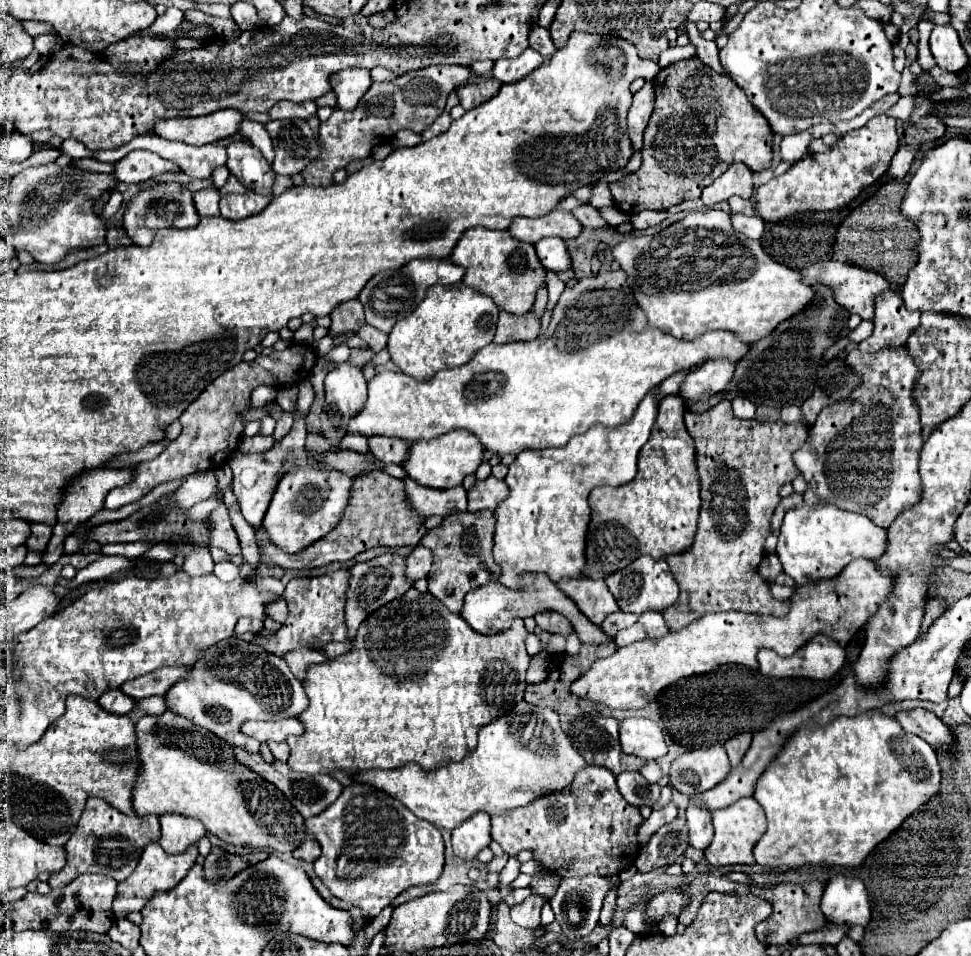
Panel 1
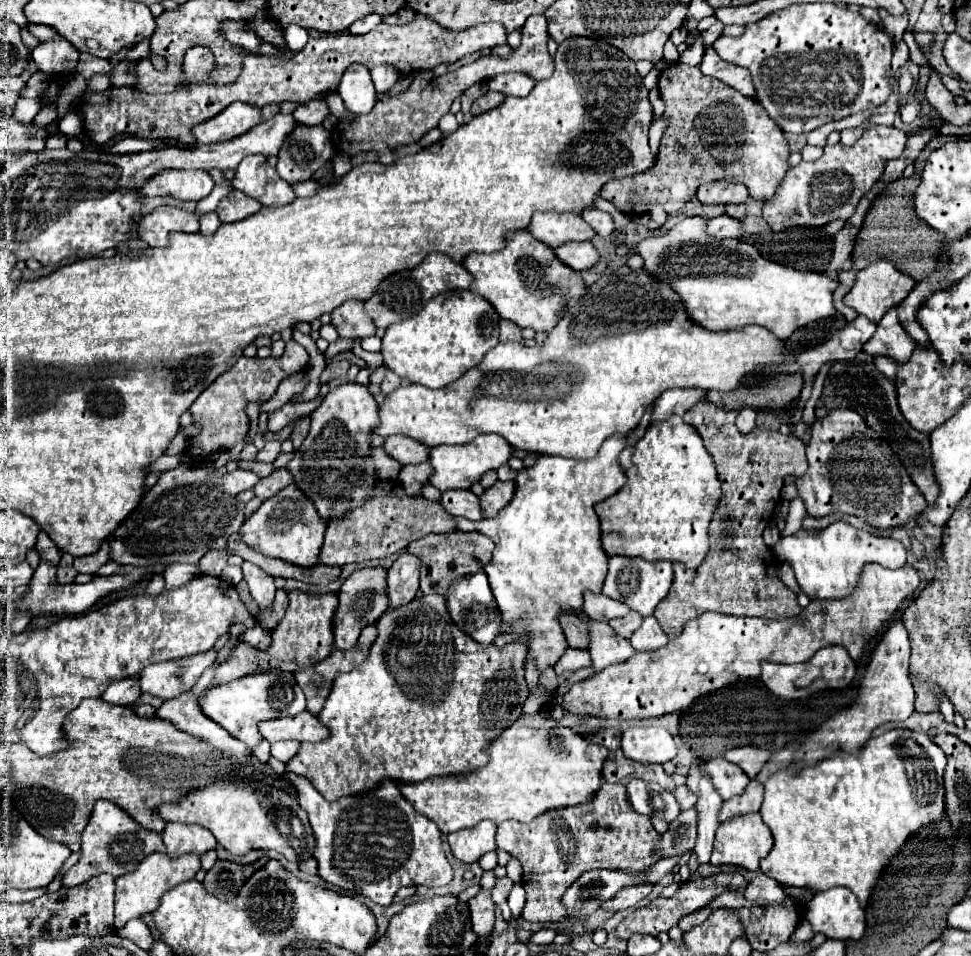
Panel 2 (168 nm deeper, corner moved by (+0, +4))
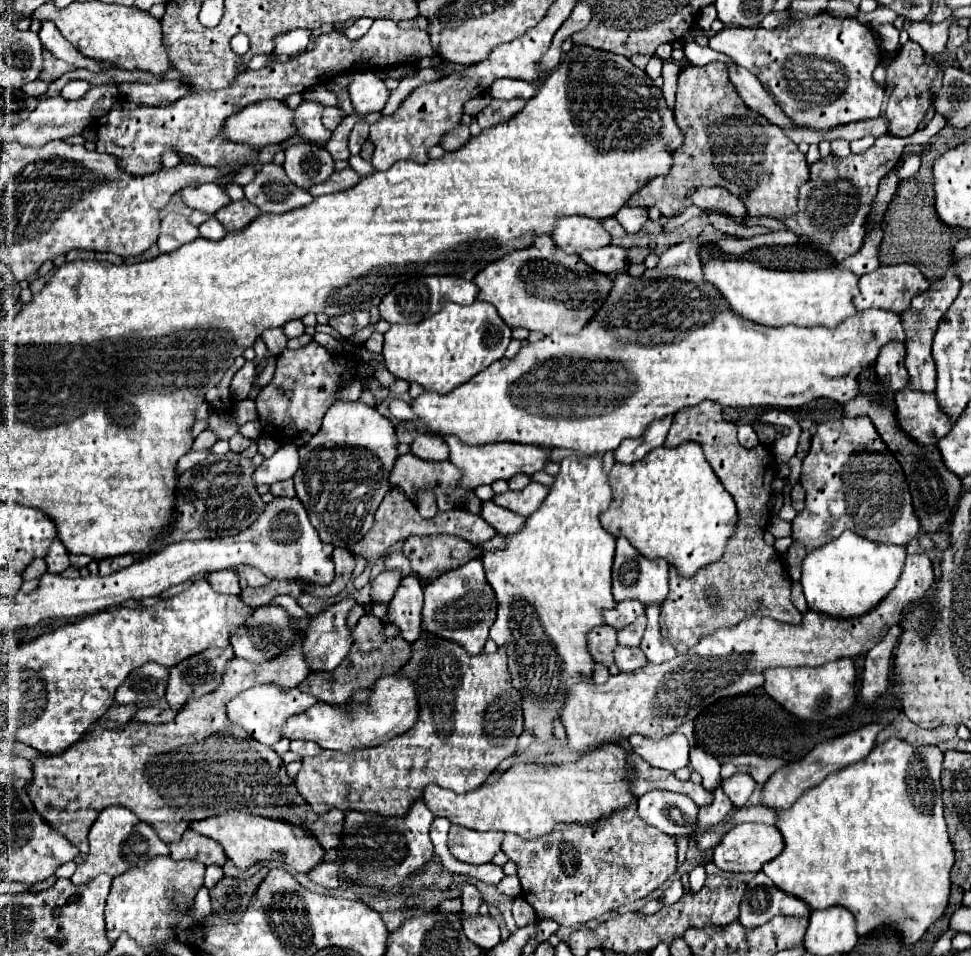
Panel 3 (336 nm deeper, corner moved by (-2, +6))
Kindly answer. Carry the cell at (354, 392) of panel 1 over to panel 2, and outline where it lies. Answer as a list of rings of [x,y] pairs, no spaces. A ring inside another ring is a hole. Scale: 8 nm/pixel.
[[[346,382],[332,388],[310,418],[310,432],[300,446],[300,452],[286,466],[292,472],[298,488],[302,488],[302,492],[314,500],[318,514],[332,520],[342,516],[346,510],[360,506],[376,480],[374,464],[368,460],[368,450],[372,448],[368,436],[372,434],[372,428],[380,424],[378,404],[364,384]]]

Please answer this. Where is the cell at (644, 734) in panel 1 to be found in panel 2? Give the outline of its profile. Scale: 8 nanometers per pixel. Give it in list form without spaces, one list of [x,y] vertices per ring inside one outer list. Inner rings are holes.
[[[660,726],[624,730],[622,750],[626,758],[638,762],[656,762],[656,764],[672,760],[678,752],[672,734]]]

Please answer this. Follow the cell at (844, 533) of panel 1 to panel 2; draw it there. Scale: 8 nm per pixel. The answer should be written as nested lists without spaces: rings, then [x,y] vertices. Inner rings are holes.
[[[838,520],[824,530],[802,528],[792,536],[782,536],[772,546],[772,552],[778,560],[792,566],[799,587],[810,600],[850,596],[858,584],[860,568],[866,562],[876,562],[886,568],[898,568],[906,564],[906,548],[902,542],[858,530],[844,520]]]

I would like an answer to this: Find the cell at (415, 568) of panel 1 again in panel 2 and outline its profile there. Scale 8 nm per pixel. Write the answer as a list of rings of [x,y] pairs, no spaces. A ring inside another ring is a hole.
[[[402,552],[400,558],[388,570],[388,596],[390,608],[398,608],[408,604],[418,592],[418,556],[410,556],[410,552]]]

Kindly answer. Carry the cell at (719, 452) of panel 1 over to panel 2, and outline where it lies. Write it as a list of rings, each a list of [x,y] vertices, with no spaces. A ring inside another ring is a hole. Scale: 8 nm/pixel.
[[[706,400],[692,406],[682,418],[702,436],[704,446],[714,460],[722,484],[722,496],[708,530],[710,552],[696,570],[686,568],[682,562],[674,562],[674,584],[666,600],[654,610],[656,620],[662,630],[674,638],[690,618],[704,612],[762,616],[774,620],[798,616],[802,608],[796,594],[780,582],[778,562],[774,563],[770,548],[764,544],[762,530],[770,522],[776,504],[782,500],[784,476],[806,472],[806,444],[792,432],[782,434],[778,430],[754,428],[754,432],[742,434],[734,424],[734,412],[716,408]]]

